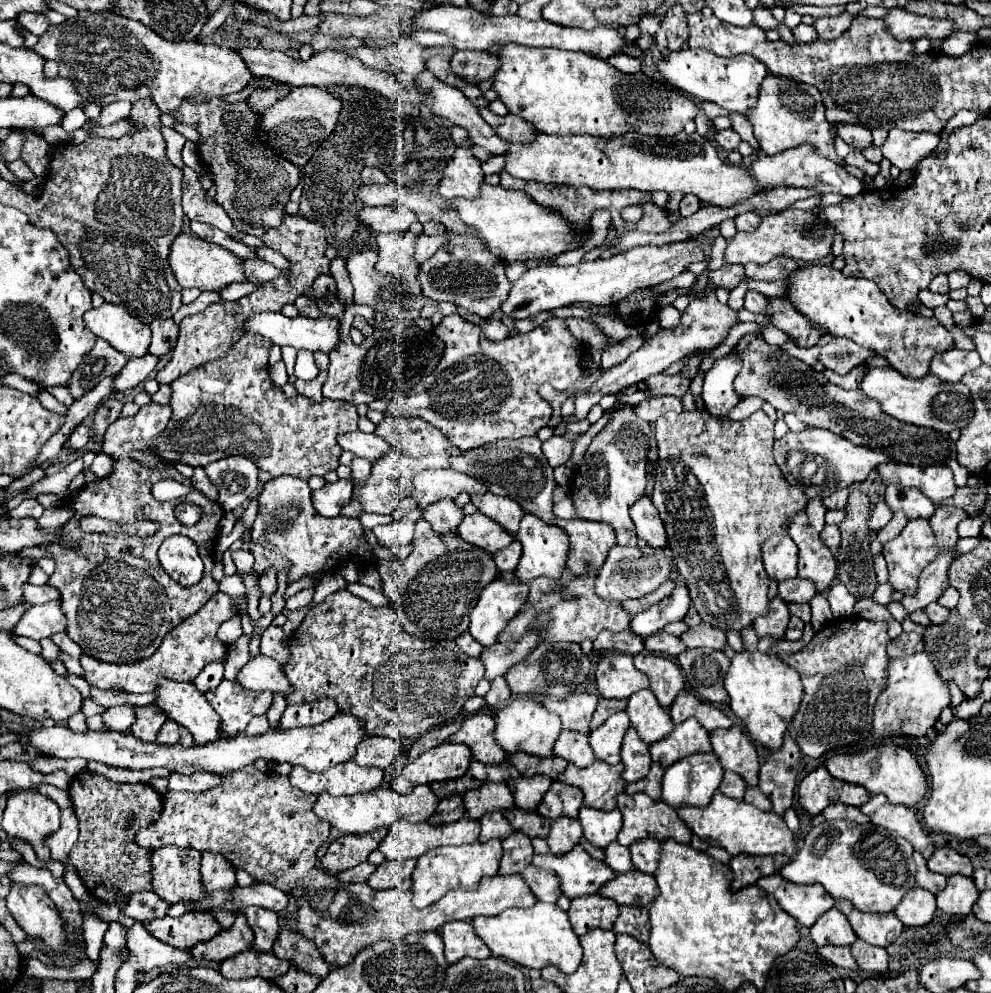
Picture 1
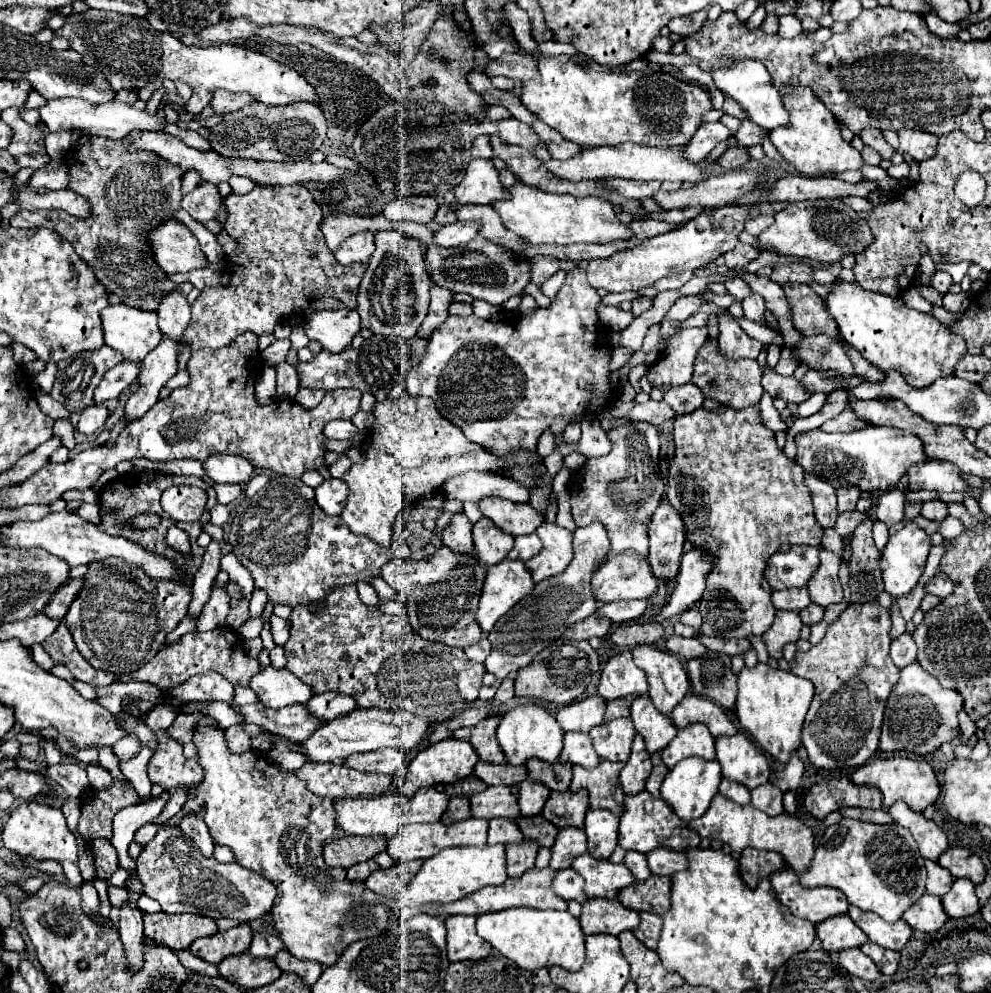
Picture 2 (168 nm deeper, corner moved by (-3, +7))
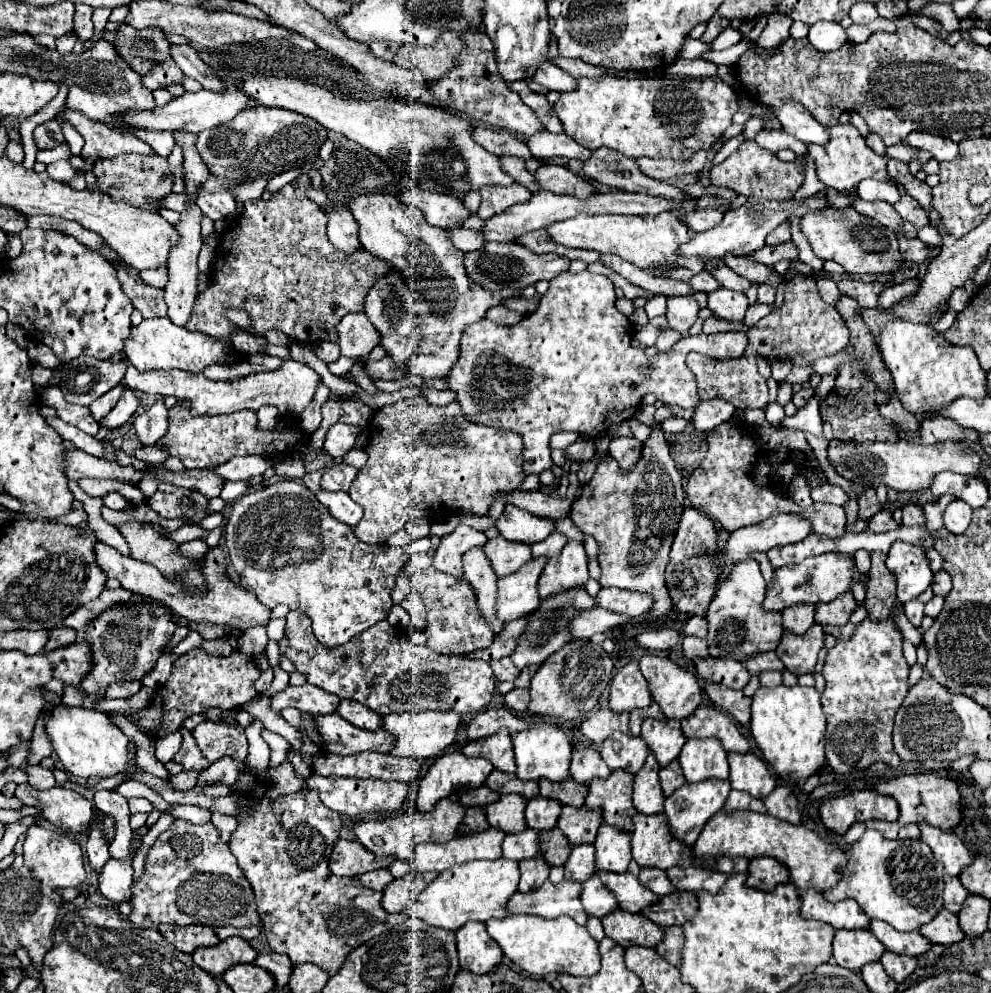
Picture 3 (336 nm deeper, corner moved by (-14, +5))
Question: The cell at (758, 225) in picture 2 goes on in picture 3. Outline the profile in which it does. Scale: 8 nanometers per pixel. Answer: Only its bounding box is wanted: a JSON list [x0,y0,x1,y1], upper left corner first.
[766,222,790,246]

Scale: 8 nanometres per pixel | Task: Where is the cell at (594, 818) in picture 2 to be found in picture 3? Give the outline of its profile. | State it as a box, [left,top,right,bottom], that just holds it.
[594,824,630,872]

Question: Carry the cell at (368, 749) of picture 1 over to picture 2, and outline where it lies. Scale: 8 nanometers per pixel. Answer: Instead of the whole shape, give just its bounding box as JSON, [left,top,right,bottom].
[343,750,406,776]

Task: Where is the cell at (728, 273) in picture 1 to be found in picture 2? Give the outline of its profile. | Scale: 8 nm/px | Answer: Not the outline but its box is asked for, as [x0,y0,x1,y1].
[723,244,761,268]

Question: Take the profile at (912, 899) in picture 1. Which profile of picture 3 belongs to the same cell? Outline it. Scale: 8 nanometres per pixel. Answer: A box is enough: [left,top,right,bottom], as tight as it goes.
[918,908,964,944]

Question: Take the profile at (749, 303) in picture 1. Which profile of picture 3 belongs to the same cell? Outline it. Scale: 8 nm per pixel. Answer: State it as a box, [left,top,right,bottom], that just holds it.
[712,266,750,294]

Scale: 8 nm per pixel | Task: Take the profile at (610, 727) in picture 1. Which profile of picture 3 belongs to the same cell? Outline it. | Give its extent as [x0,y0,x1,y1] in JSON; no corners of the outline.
[600,732,648,774]

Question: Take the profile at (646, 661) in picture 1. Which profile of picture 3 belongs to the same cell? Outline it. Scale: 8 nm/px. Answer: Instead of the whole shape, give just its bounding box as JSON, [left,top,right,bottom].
[640,654,702,720]

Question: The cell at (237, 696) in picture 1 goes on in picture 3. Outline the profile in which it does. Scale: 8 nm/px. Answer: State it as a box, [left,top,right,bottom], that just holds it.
[312,712,392,756]

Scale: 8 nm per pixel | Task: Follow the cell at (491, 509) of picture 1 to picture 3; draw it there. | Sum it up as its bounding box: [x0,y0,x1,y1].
[496,504,554,544]

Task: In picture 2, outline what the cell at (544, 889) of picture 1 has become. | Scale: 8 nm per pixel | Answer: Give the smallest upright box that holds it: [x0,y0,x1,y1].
[553,868,587,904]

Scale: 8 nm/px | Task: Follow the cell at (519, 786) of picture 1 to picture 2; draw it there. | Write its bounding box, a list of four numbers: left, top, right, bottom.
[511,780,549,818]

